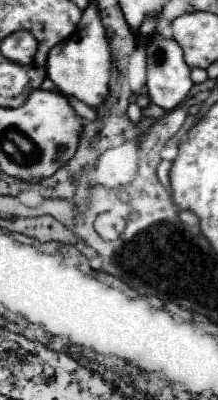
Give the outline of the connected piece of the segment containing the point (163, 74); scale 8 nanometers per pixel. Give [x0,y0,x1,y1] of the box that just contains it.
[147,35,193,111]

